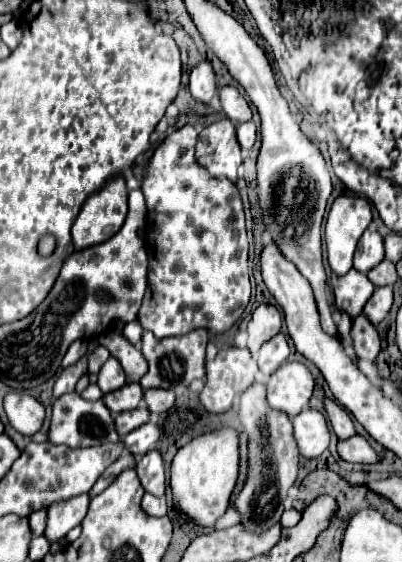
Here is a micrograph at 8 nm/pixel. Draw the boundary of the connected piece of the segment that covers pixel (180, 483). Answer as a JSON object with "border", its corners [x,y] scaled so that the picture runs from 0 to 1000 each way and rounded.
{"border":[[[545,763],[450,795],[425,824],[430,906],[500,938],[530,938],[570,899],[595,838],[595,785],[580,763]]]}

